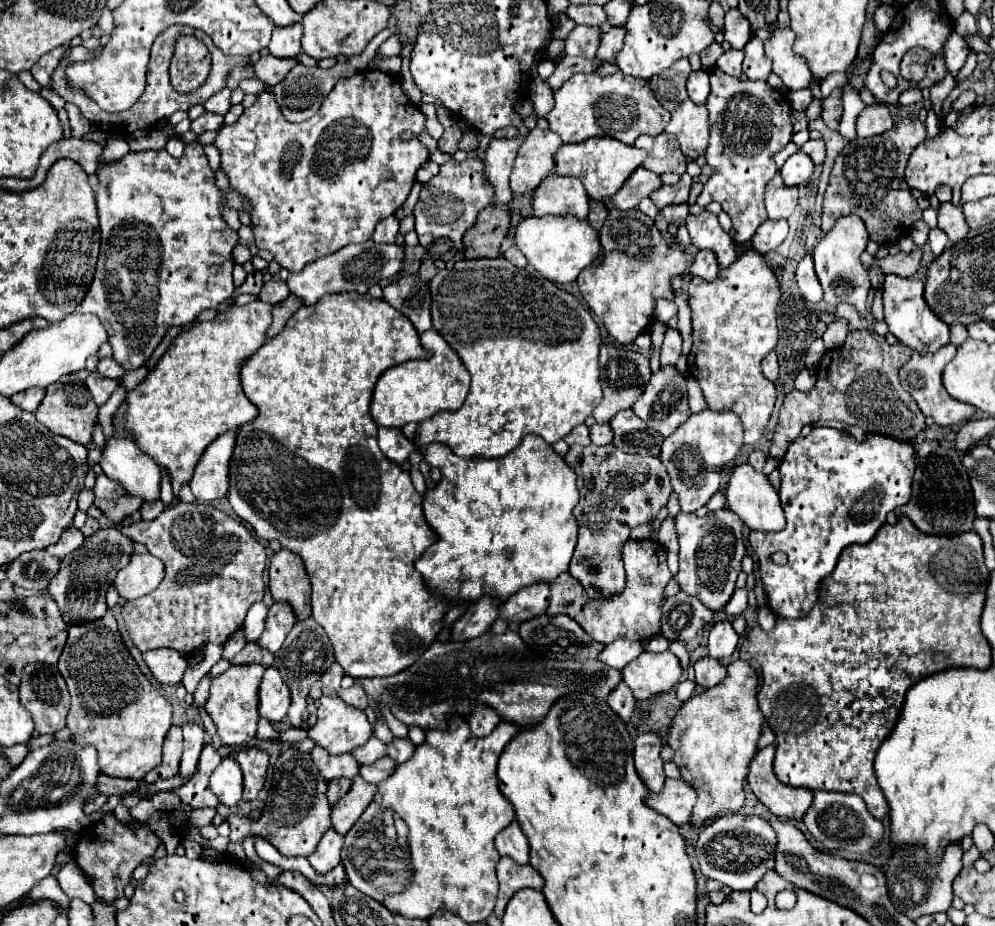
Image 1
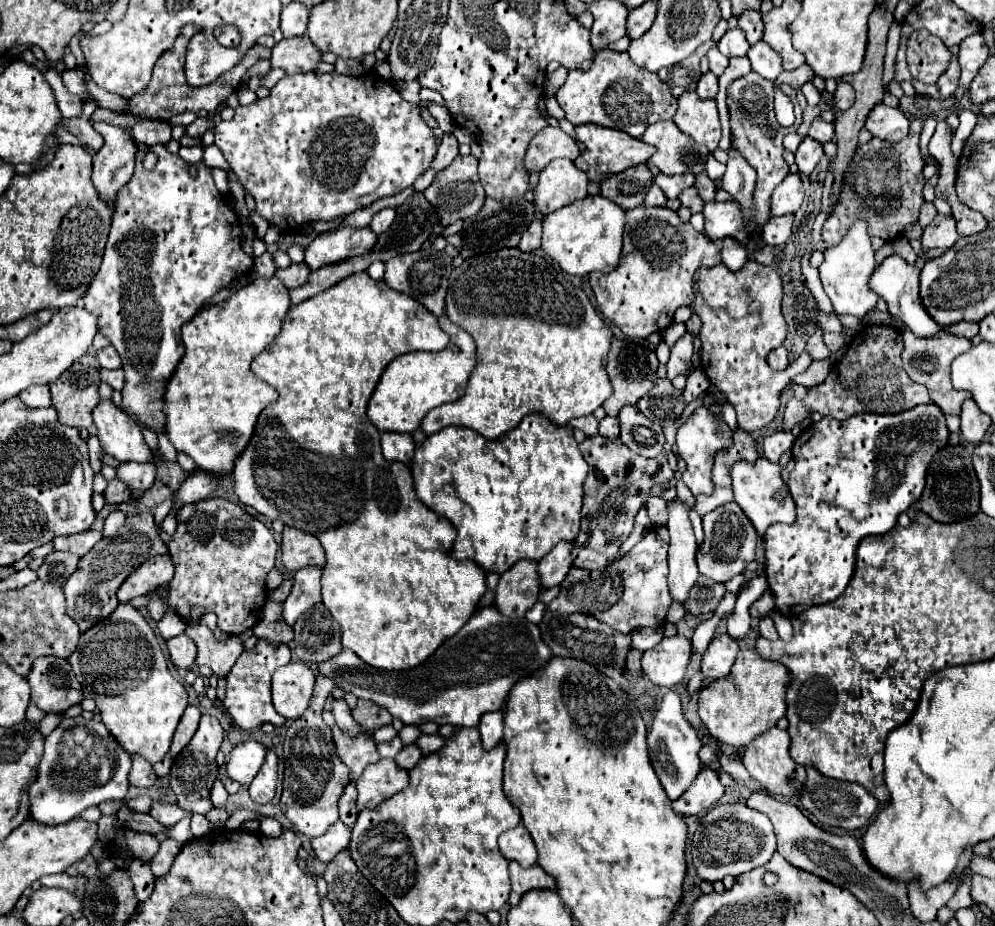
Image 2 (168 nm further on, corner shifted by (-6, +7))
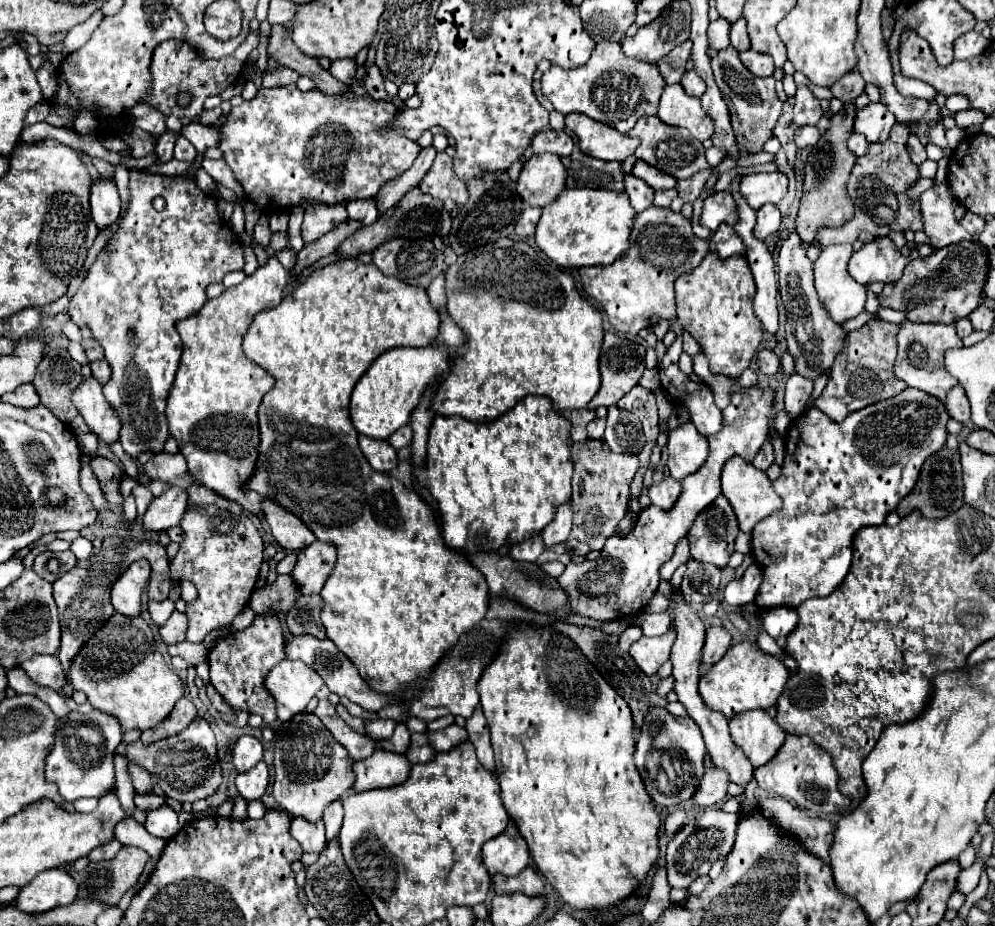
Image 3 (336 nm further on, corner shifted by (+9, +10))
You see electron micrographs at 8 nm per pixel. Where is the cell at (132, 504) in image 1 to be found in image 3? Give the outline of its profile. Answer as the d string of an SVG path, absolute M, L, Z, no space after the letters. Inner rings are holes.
M95 456L91 462L89 462L95 478L99 480L99 486L101 486L101 492L105 496L105 500L109 504L121 504L123 502L123 496L119 494L119 482L121 482L121 470L107 458L101 458L101 456Z

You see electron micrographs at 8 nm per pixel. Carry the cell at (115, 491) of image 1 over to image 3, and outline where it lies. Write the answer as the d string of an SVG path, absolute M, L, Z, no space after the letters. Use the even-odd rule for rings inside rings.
M159 452L147 464L143 464L143 474L149 480L159 480L159 482L167 484L167 482L187 474L187 462L181 454Z

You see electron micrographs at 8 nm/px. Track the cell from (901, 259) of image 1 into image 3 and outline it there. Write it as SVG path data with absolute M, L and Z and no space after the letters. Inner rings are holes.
M939 184L921 194L921 218L923 232L929 238L931 248L943 248L961 240L975 240L955 220L957 200L951 196L947 184Z

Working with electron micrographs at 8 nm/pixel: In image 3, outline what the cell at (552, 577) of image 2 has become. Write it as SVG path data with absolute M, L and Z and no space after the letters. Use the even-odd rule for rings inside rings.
M563 504L559 510L557 510L557 516L551 524L545 526L545 530L541 532L541 538L543 538L543 544L545 544L545 550L553 548L555 544L561 544L569 538L569 532L571 532L571 508L569 504Z

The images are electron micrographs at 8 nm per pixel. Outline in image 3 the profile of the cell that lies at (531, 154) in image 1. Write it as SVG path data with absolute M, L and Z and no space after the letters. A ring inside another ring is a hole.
M549 130L549 132L539 132L533 142L533 154L541 154L541 152L553 152L557 156L569 156L573 152L573 138L567 136L563 130Z

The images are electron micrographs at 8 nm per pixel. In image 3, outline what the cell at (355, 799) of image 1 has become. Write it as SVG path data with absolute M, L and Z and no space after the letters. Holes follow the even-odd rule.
M375 750L373 756L359 760L353 764L355 784L351 792L365 792L375 788L389 788L397 786L407 780L411 764L403 754Z

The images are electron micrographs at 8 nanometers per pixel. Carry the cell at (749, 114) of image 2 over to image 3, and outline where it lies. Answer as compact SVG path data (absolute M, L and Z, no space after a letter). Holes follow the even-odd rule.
M729 46L727 50L721 50L713 56L711 60L711 68L715 74L715 82L731 110L731 114L735 114L741 134L745 138L745 148L747 154L757 154L763 150L763 144L773 136L773 128L781 116L781 106L783 102L779 100L777 92L775 92L775 78L757 78L753 76L743 62L739 60L739 52Z

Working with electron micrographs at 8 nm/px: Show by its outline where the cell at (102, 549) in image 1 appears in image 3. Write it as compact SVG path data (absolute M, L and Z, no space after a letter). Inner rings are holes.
M113 536L113 544L103 540L101 548L97 552L93 552L93 556L89 556L89 560L79 560L77 568L73 568L73 572L67 572L59 580L55 580L53 590L55 590L55 602L59 608L59 620L61 620L61 630L63 630L61 648L59 648L57 658L61 660L61 666L65 668L65 672L69 672L71 660L75 658L79 648L115 612L109 602L109 592L111 592L111 586L115 584L115 580L121 576L121 572L127 570L127 566L131 562L141 560L141 558L149 560L152 570L147 588L148 598L155 602L165 600L169 596L171 580L169 580L169 558L167 558L163 544L151 542L151 540L135 540L131 536L123 536L123 538Z

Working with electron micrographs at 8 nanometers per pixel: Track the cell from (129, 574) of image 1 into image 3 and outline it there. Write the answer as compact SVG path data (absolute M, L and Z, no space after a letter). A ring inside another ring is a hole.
M147 560L133 562L113 584L111 588L111 604L115 612L121 612L125 616L139 616L141 612L141 594L147 586L151 574L151 566Z

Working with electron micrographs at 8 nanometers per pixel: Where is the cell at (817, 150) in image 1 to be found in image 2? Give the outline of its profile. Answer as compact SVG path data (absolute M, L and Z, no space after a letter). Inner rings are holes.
M814 117L812 125L810 125L810 131L808 131L808 137L820 141L820 143L826 143L830 139L834 139L834 125L824 121L822 117Z

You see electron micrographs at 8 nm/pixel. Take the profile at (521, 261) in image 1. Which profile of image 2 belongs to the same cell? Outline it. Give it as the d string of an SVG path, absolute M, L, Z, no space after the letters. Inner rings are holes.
M536 215L536 219L530 223L530 227L524 231L522 239L520 239L520 249L522 251L536 251L540 247L540 237L542 237L542 215Z

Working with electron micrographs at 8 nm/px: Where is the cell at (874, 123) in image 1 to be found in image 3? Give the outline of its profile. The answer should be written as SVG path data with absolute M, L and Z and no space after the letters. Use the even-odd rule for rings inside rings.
M871 102L857 110L855 130L867 136L869 142L885 142L895 122L895 116L881 102Z

